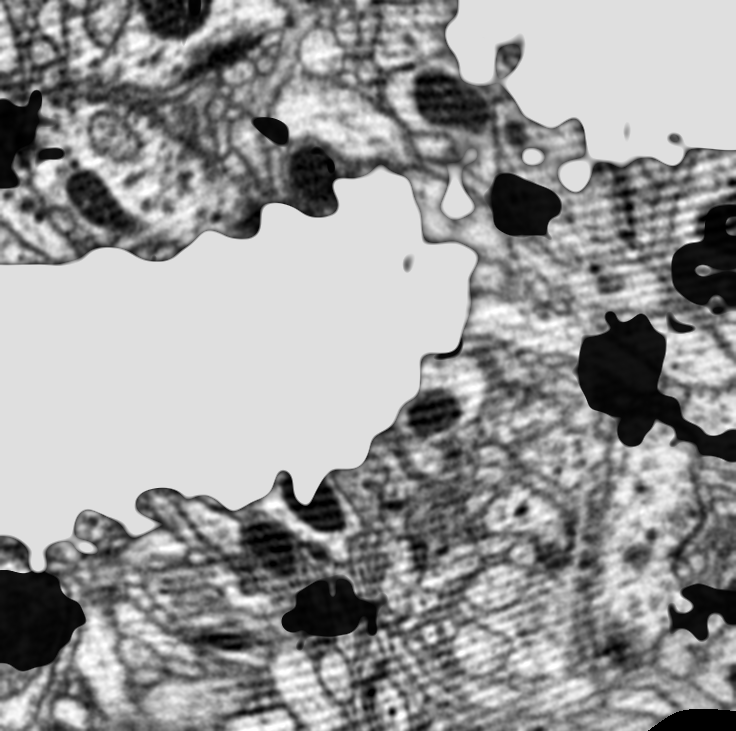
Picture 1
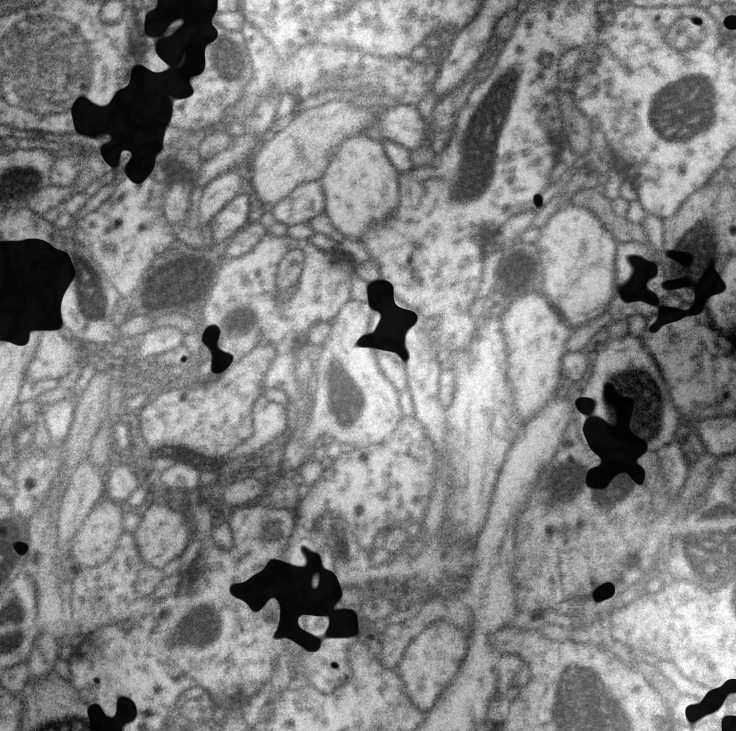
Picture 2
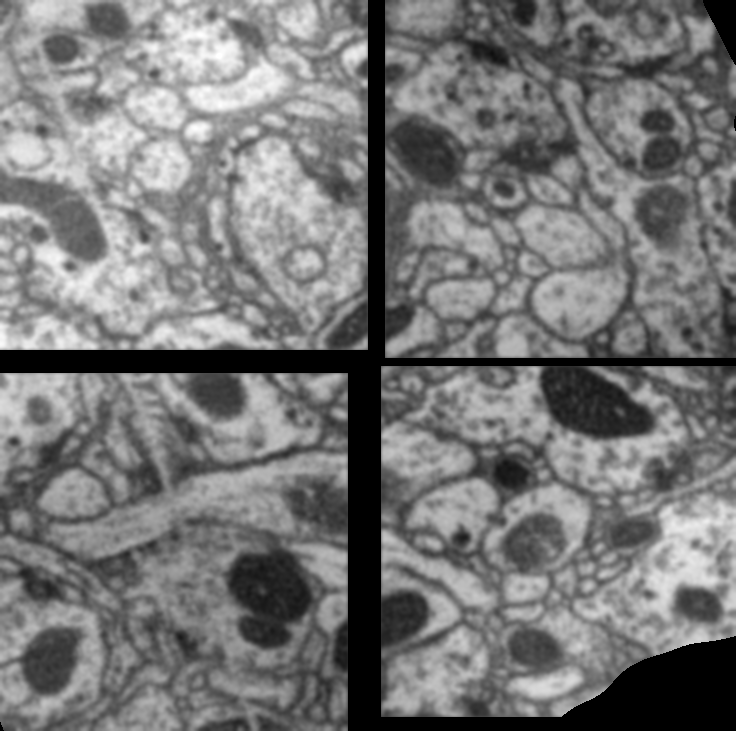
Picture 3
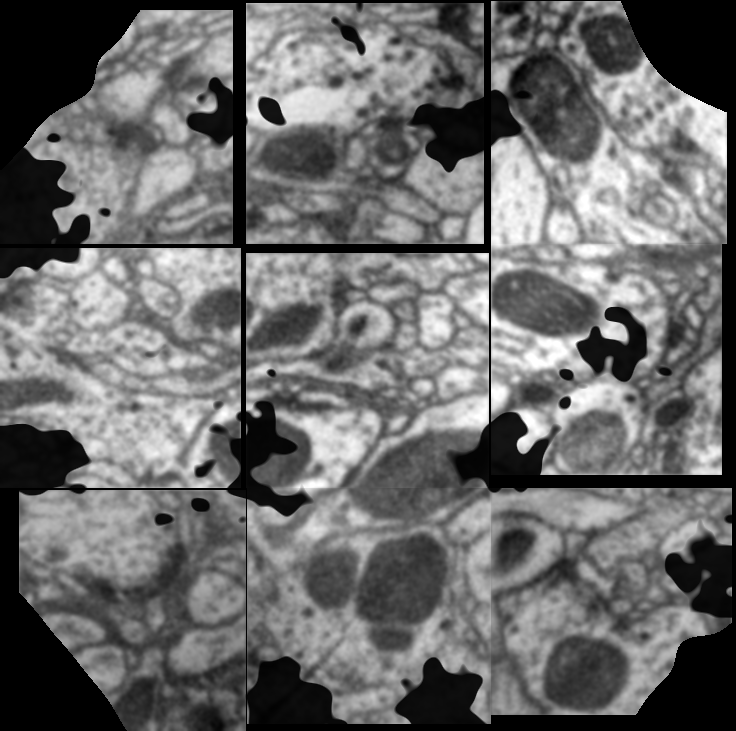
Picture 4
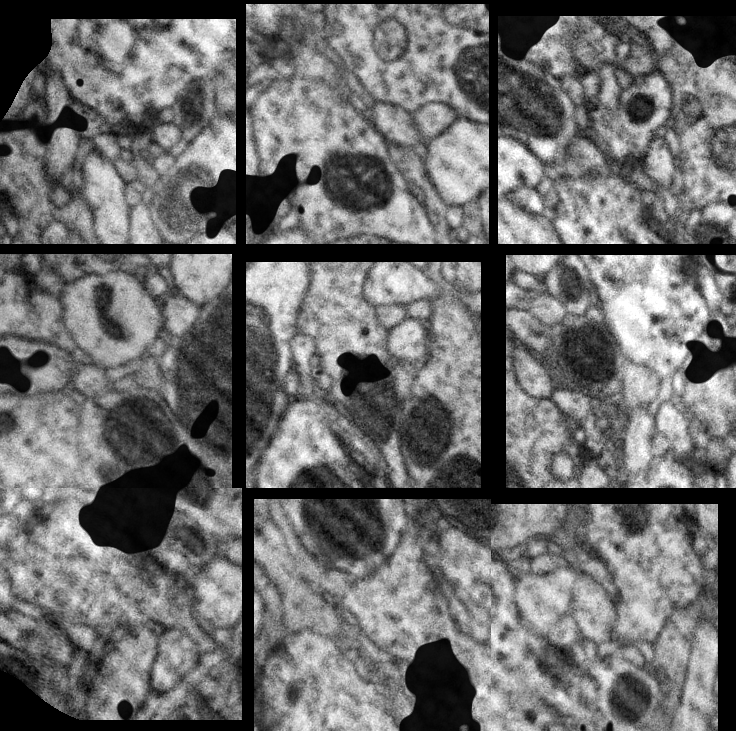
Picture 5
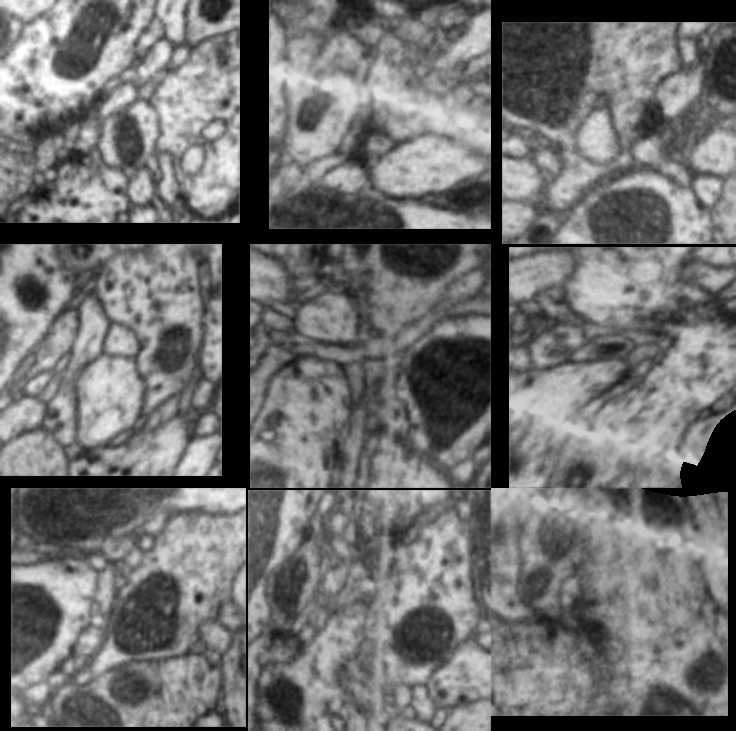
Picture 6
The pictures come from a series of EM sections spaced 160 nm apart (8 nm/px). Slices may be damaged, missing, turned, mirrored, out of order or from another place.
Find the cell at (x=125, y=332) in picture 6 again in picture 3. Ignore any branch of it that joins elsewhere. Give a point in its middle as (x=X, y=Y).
(x=629, y=332)

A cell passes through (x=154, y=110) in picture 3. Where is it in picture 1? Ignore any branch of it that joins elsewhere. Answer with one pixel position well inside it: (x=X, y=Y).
(x=476, y=652)

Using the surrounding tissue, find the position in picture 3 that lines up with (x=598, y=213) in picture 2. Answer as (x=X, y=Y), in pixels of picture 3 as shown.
(x=574, y=546)

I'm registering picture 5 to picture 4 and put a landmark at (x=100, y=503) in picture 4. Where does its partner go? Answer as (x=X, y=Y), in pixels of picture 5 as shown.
(x=361, y=711)

